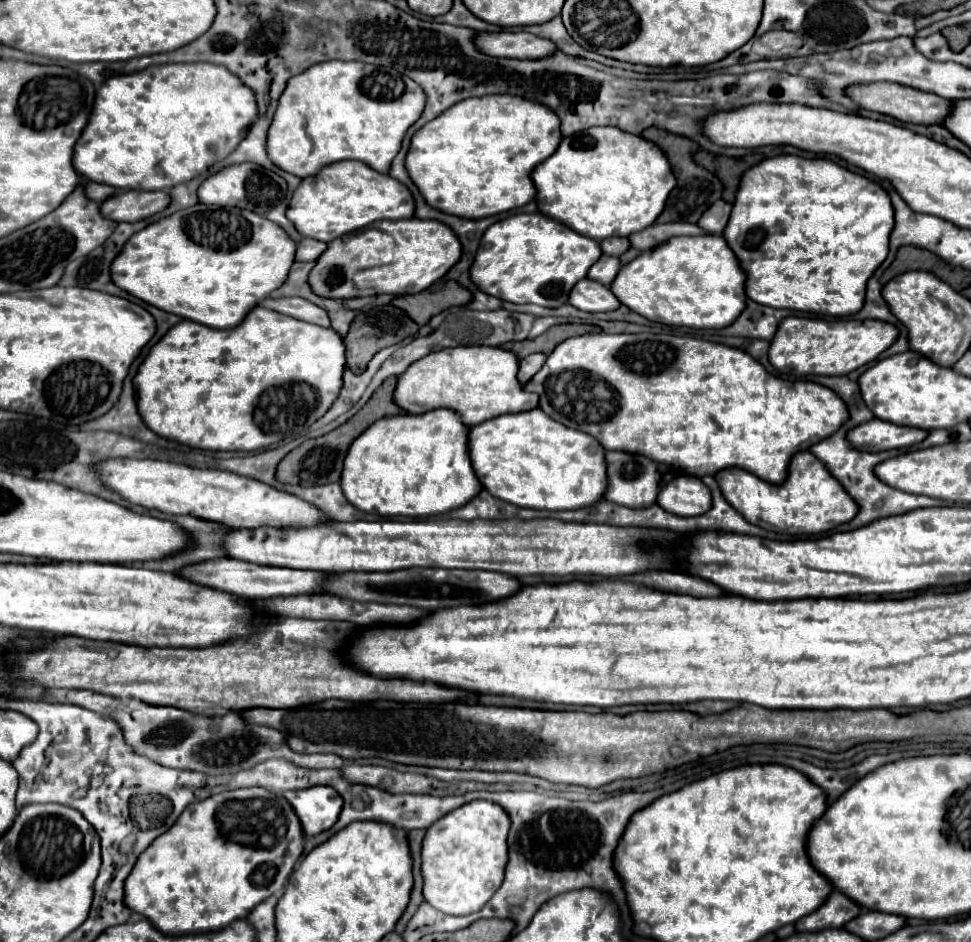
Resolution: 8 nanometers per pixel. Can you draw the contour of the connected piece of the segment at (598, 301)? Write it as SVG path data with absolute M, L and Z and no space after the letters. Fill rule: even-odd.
M582 279L574 285L568 303L580 311L590 311L590 313L614 311L620 307L620 301L616 301L616 297L610 293L608 287L590 279Z

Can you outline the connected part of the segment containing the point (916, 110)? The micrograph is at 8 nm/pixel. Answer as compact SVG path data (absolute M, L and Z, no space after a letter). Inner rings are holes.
M880 81L880 83L864 83L864 85L850 85L846 87L846 97L852 99L856 105L860 105L862 109L868 111L876 111L876 113L884 113L890 115L902 123L942 123L946 113L952 107L950 99L942 99L938 95L932 93L922 93L918 89L910 89L906 85L894 85L888 81Z

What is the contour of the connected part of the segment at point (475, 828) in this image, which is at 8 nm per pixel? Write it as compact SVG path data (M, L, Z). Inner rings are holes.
M470 801L426 829L422 841L422 895L424 901L446 915L470 915L496 893L508 861L506 837L510 819L492 801Z

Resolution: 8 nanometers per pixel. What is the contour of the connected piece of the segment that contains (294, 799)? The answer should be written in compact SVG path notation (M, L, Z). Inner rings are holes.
M330 787L286 791L284 799L298 815L306 837L314 837L330 829L338 821L338 813L342 809L342 797Z

